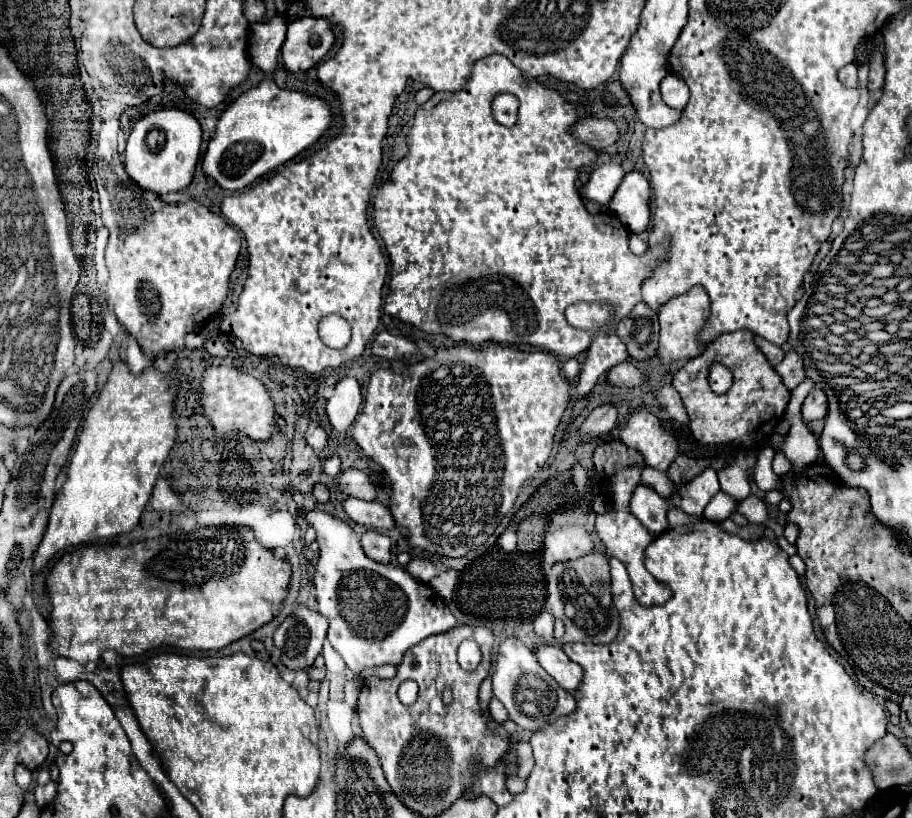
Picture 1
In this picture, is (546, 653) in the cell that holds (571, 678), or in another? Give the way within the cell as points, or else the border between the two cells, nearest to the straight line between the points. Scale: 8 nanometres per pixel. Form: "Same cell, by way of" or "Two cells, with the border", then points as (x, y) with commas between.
Same cell, by way of (559, 666)

